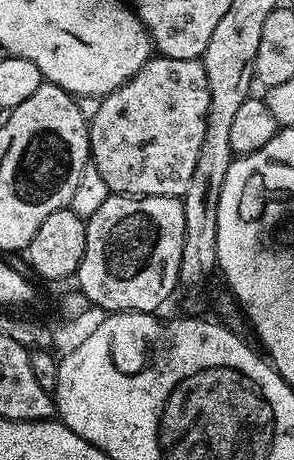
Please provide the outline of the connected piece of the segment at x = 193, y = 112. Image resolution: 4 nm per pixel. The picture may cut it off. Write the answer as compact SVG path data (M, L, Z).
M153 56L145 66L133 76L126 84L122 84L114 92L105 94L99 99L96 110L90 115L88 122L88 153L91 165L98 168L102 180L106 180L106 188L112 194L130 194L134 198L146 196L170 196L183 199L186 188L190 188L190 180L194 180L194 168L198 165L198 156L202 153L202 140L206 137L206 120L210 112L210 80L206 78L206 68L200 58L166 58Z

